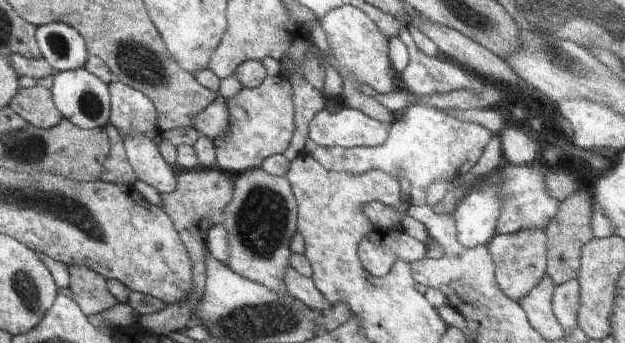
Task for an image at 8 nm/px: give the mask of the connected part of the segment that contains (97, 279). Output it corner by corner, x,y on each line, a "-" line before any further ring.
68,266
72,300
87,316
96,316
118,304
117,299
109,293
107,280
96,271
85,266

